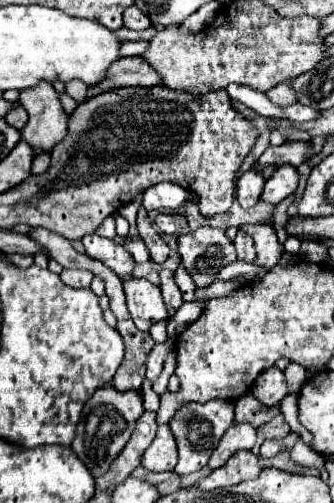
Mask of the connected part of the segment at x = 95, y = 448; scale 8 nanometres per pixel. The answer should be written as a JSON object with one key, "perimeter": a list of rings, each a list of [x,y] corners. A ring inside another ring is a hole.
{"perimeter":[[[105,386],[99,388],[93,398],[85,404],[83,414],[81,414],[81,422],[77,424],[77,436],[73,440],[73,452],[77,454],[77,458],[81,458],[81,462],[85,462],[85,466],[89,468],[89,472],[93,474],[93,478],[103,476],[111,462],[115,460],[117,452],[121,452],[121,448],[125,448],[129,436],[133,434],[135,422],[143,412],[143,400],[139,392],[117,392],[113,386]],[[113,410],[125,420],[125,422],[113,422],[111,414]]]}

